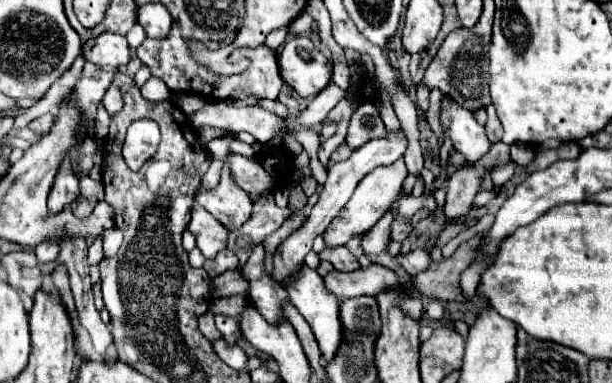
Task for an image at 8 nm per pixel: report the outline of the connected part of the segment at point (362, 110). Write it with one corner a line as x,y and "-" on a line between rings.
360,102
350,118
346,144
352,150
356,150
358,146
366,144
368,140
372,140
376,136
384,136
384,132
386,132
386,128
380,120
380,114
376,112
376,104
374,102

